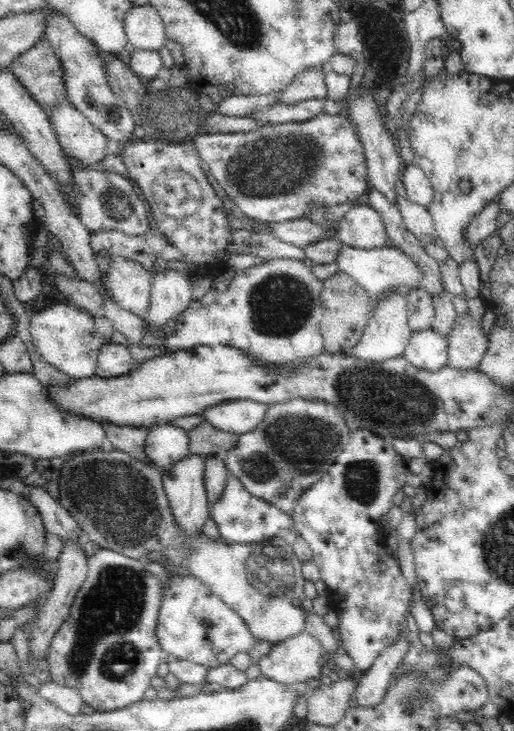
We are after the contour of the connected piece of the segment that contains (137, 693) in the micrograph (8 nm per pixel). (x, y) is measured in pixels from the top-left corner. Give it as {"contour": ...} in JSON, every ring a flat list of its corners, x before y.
{"contour":[[100,547,87,559,87,576,77,592,69,615,53,634,46,656,54,682,79,691,86,707,108,712,143,699,150,680,164,661,164,652,156,636,157,616,162,606,161,581,149,573,140,559]]}

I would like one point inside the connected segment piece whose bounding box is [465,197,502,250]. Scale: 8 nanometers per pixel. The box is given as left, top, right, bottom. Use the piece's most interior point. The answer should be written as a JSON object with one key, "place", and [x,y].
{"place":[483,225]}

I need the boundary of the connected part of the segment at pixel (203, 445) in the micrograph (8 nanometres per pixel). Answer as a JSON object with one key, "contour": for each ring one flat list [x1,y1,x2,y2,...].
{"contour":[[206,420,188,430,187,437,190,455,221,458,228,452,228,449,231,449,238,442,239,435,221,431]]}

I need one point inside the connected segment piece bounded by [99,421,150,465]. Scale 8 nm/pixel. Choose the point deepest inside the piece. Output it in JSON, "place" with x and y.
{"place":[129,439]}

